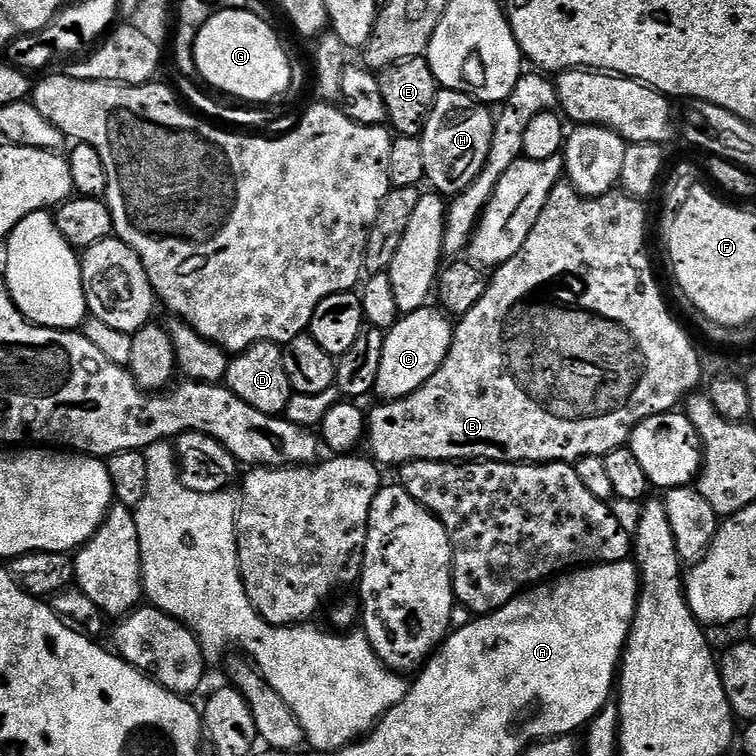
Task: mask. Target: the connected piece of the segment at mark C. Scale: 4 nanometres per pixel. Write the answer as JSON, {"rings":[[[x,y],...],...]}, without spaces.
{"rings":[[[429,306],[419,308],[413,312],[403,313],[400,321],[393,328],[387,329],[384,345],[382,346],[382,366],[378,366],[378,382],[374,389],[375,395],[380,395],[379,399],[384,402],[400,400],[403,396],[408,396],[414,390],[422,387],[442,366],[442,362],[452,345],[453,331],[453,321],[439,307]]]}

